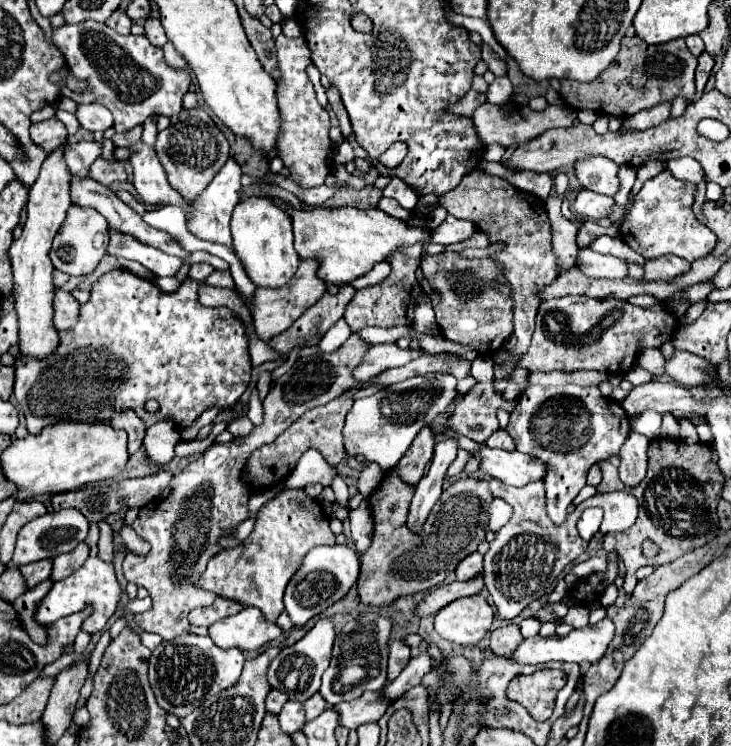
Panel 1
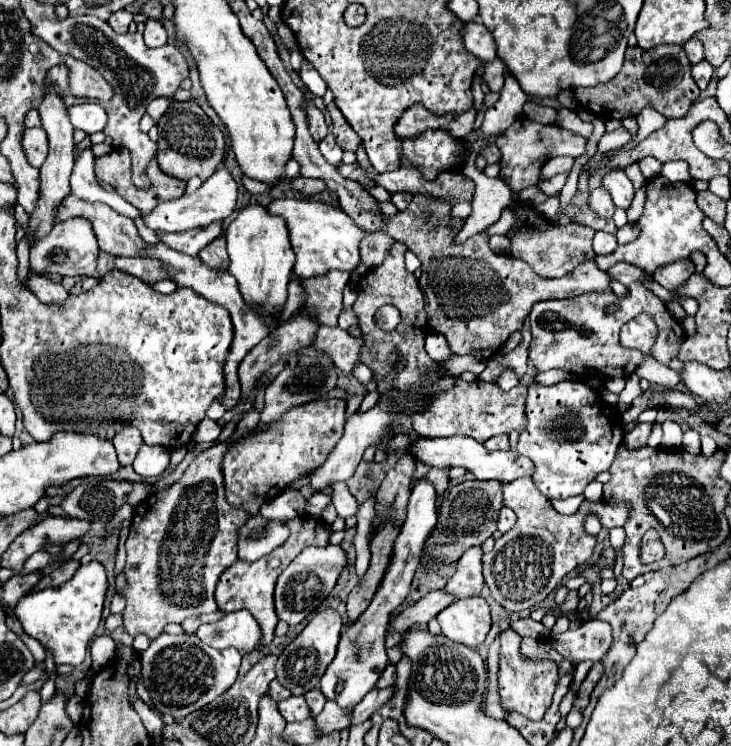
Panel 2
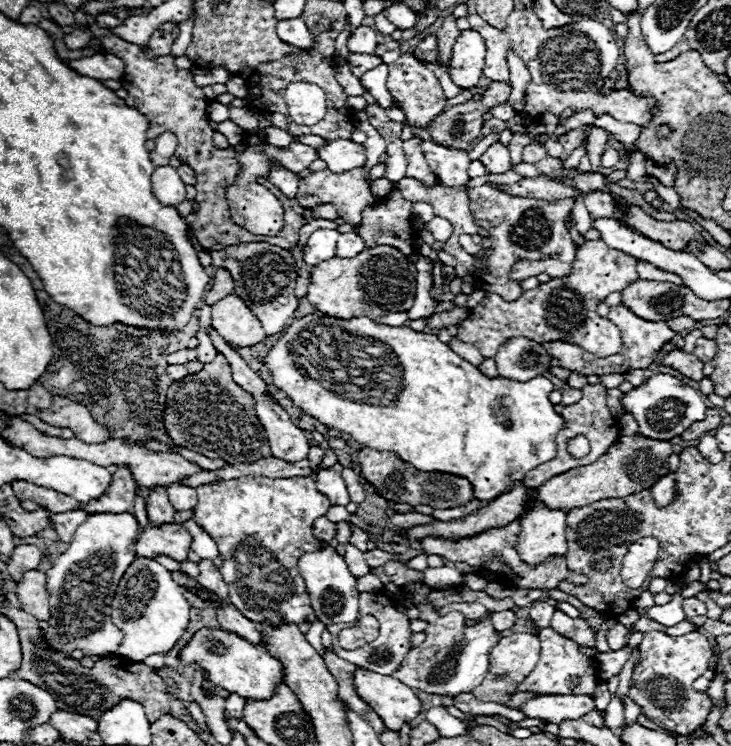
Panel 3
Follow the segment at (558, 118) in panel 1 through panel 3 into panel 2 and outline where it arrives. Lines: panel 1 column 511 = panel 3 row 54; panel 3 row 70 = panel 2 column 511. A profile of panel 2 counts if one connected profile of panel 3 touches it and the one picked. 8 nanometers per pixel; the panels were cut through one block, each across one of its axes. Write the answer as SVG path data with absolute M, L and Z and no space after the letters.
M526 116L518 118L508 130L504 130L502 134L490 138L492 144L496 144L502 152L500 158L500 176L506 178L508 186L512 188L512 192L520 192L522 188L528 186L536 186L540 180L540 172L542 166L558 156L584 156L586 154L586 140L580 134L574 134L566 128L560 128L556 124L538 124L528 120Z

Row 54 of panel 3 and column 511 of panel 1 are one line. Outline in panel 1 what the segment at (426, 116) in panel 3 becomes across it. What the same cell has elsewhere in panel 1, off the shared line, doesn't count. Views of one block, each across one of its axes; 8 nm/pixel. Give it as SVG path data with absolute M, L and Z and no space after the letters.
M478 382L456 402L454 412L448 418L448 428L474 442L486 442L488 436L498 430L496 412L500 408L512 412L515 406L514 401L502 398L494 384Z

